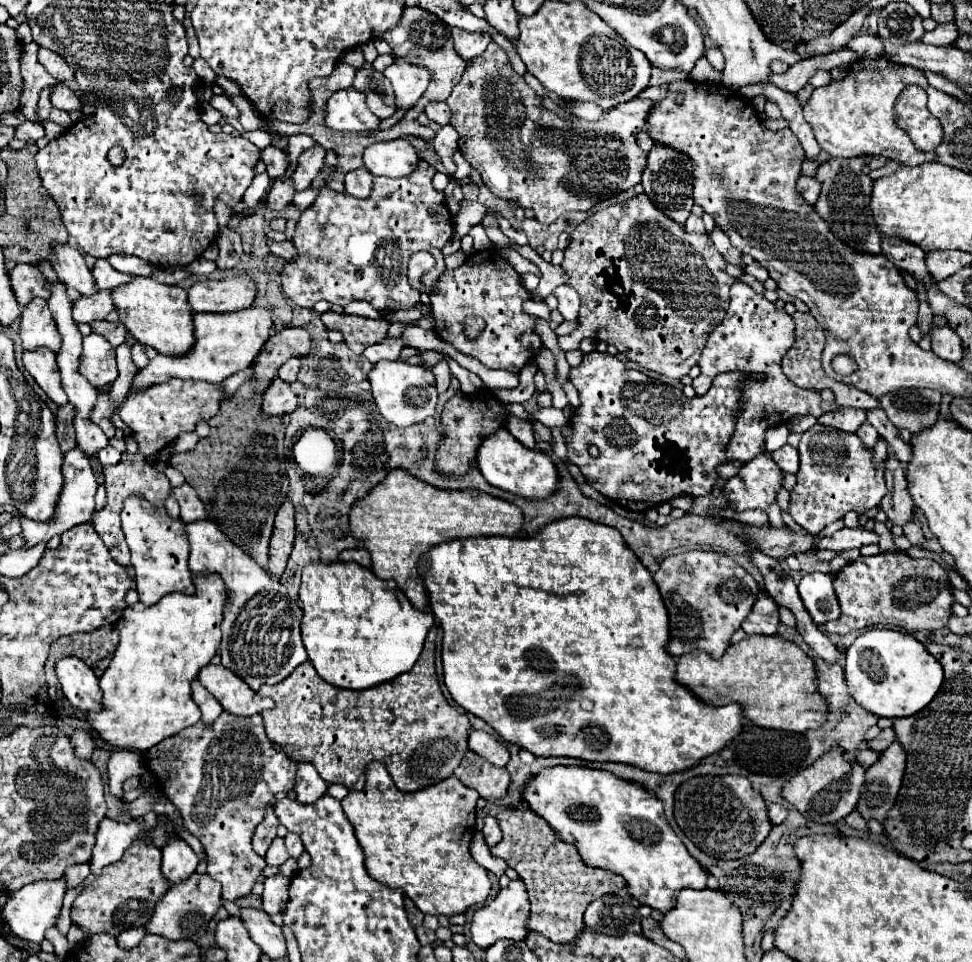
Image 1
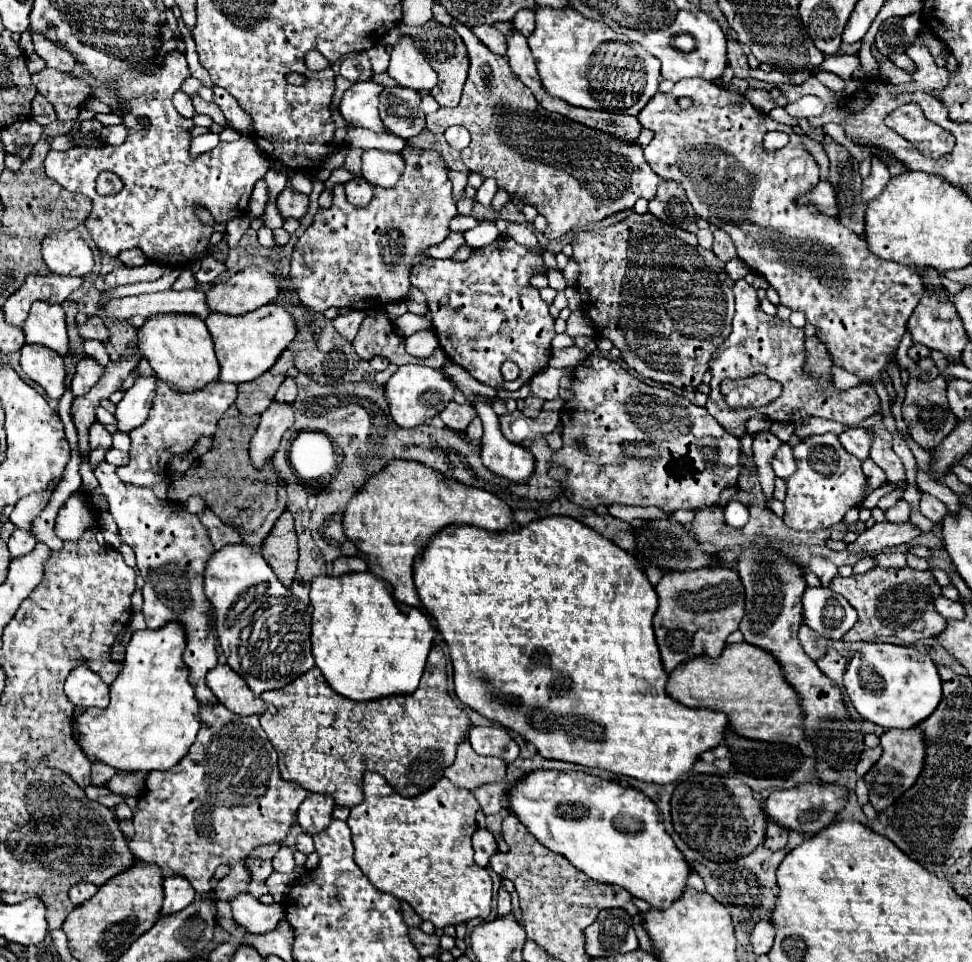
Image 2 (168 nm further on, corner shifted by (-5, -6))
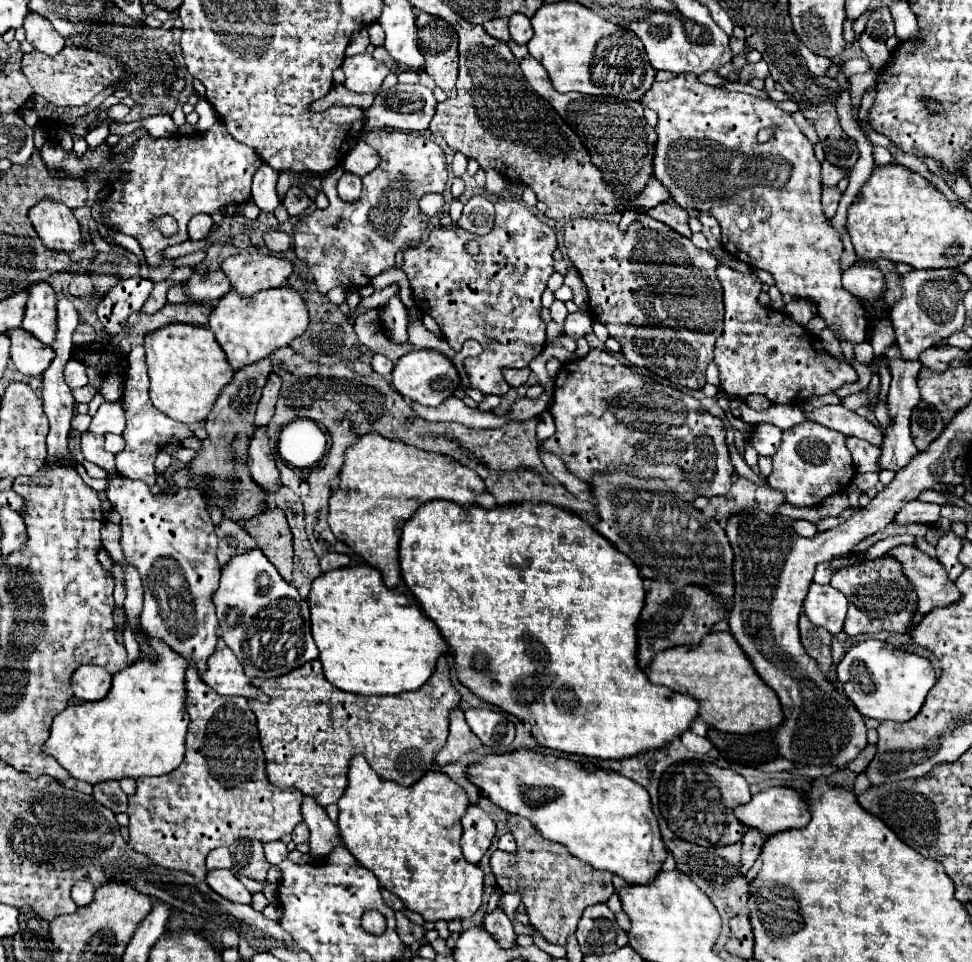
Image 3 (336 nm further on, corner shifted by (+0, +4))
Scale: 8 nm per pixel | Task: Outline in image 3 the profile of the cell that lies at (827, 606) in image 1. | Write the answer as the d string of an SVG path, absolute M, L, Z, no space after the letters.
M811 583L803 601L803 611L813 625L827 629L831 635L837 635L843 629L847 597L831 585Z

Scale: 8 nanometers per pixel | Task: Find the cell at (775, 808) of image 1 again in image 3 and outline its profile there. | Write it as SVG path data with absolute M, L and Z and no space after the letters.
M747 829L741 843L743 843L743 855L741 855L741 873L747 873L755 859L761 853L761 843L765 843L769 839L769 835L765 833L757 833L757 829Z

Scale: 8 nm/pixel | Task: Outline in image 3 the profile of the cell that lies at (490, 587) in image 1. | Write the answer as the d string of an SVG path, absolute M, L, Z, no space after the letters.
M429 501L417 509L417 513L405 523L399 543L401 575L413 595L419 599L421 609L439 627L445 641L451 645L455 655L455 671L469 691L479 699L499 707L505 713L515 715L521 721L529 721L533 737L541 747L577 753L597 759L627 759L653 749L667 749L673 739L681 737L683 731L699 717L699 703L689 695L681 695L663 685L653 685L645 671L637 665L637 617L641 605L645 605L643 579L629 557L625 557L609 539L601 537L591 525L579 515L561 509L551 503L517 503L509 507L483 509L477 505L461 507L453 501Z

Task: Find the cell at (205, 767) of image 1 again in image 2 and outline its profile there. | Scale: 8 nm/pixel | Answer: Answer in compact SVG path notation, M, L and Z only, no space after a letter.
M216 703L202 705L200 719L202 727L186 759L170 771L148 773L146 793L138 799L138 809L132 819L136 833L128 845L138 861L142 859L146 865L158 865L164 877L186 877L197 895L211 890L210 880L218 866L230 865L232 873L228 879L220 881L218 889L218 899L228 901L230 897L248 891L250 875L242 865L246 855L260 845L286 839L294 825L296 811L308 793L302 791L302 787L294 787L294 783L286 783L278 775L278 755L260 727L258 715L242 717L228 711L222 703Z

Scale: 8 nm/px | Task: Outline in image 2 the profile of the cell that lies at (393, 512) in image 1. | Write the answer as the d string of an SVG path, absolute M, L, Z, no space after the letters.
M394 459L380 473L368 477L346 505L342 519L344 535L358 547L360 557L368 563L368 571L390 581L394 597L414 607L420 605L412 577L414 557L436 531L450 523L504 531L512 523L512 511L502 499L484 489L462 485L418 461Z

